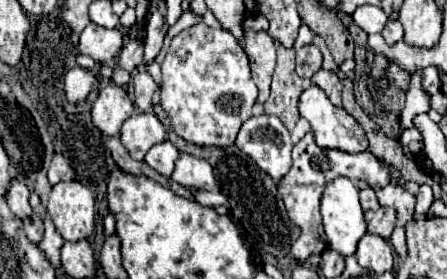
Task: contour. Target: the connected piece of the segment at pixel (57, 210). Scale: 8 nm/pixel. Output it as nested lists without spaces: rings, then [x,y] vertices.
[[[77,180],[53,186],[47,212],[63,240],[77,242],[93,232],[95,198],[91,190]]]

